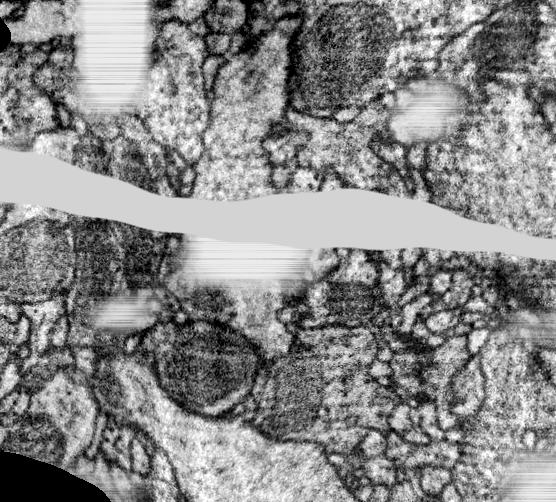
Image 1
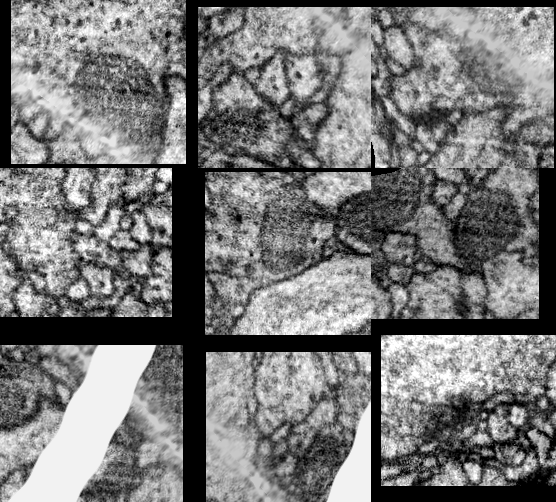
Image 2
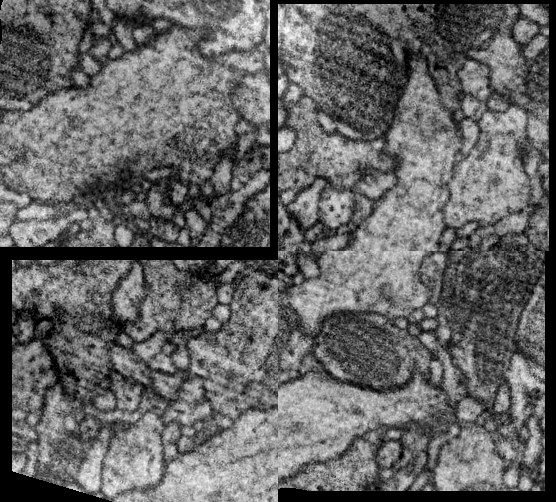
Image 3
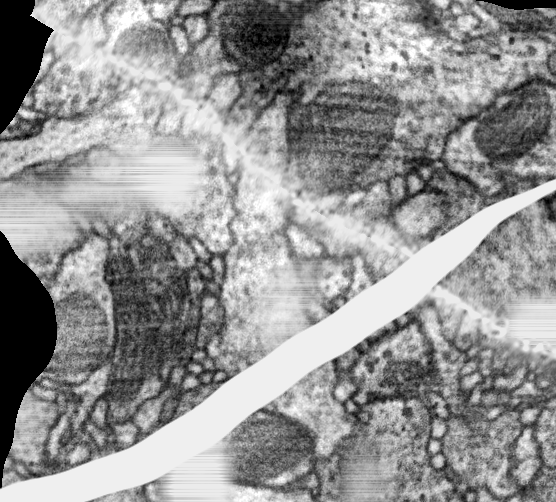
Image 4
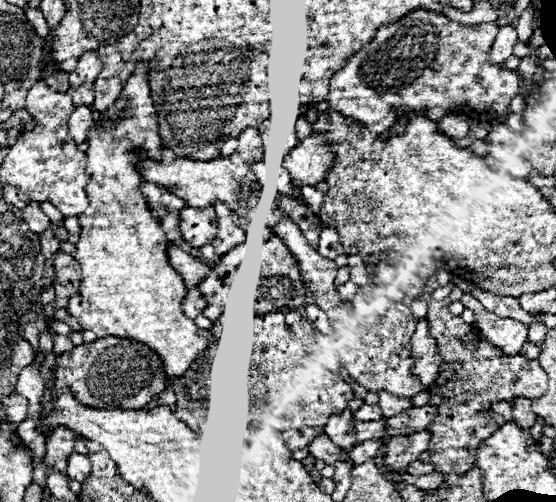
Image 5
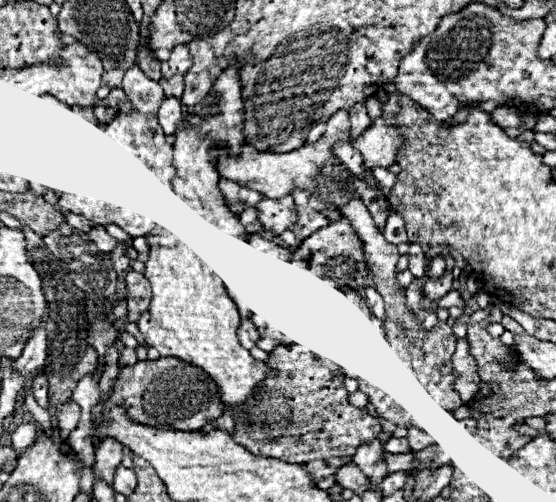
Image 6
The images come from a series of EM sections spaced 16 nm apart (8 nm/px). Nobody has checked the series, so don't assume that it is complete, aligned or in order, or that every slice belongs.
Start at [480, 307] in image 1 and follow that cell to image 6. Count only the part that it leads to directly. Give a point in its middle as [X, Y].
[451, 299]

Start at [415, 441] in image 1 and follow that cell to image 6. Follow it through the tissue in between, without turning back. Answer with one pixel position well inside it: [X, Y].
[394, 445]

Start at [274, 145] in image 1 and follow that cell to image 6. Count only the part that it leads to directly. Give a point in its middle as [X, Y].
[238, 199]

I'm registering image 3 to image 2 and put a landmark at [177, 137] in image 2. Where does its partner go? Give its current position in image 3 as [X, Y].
[409, 116]

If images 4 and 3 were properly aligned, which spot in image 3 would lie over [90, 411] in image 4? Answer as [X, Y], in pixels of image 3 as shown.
[511, 401]

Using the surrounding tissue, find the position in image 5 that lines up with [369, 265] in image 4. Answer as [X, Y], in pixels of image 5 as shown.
[234, 213]

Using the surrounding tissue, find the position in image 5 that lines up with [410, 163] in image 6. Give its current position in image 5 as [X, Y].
[339, 179]

